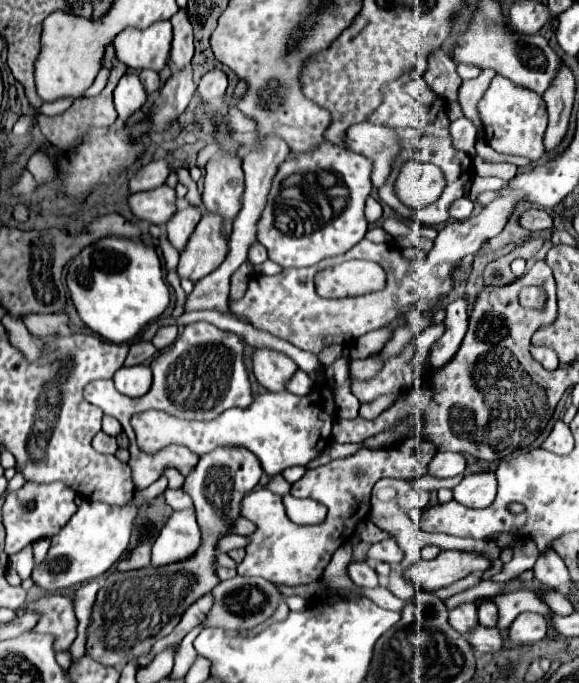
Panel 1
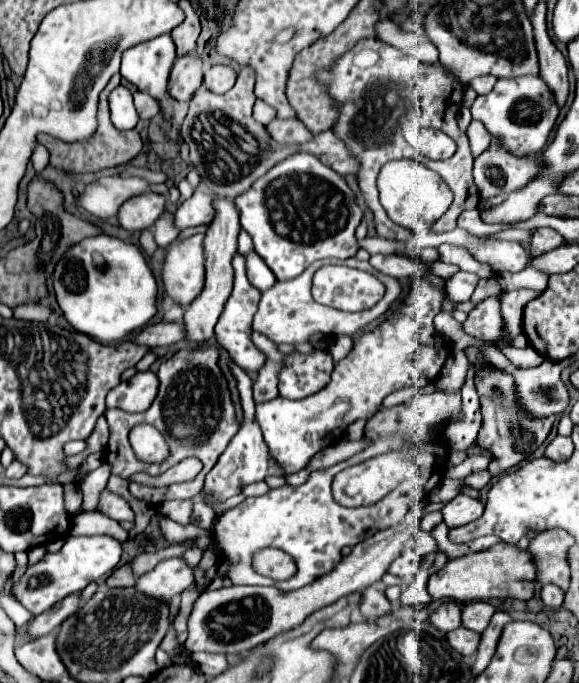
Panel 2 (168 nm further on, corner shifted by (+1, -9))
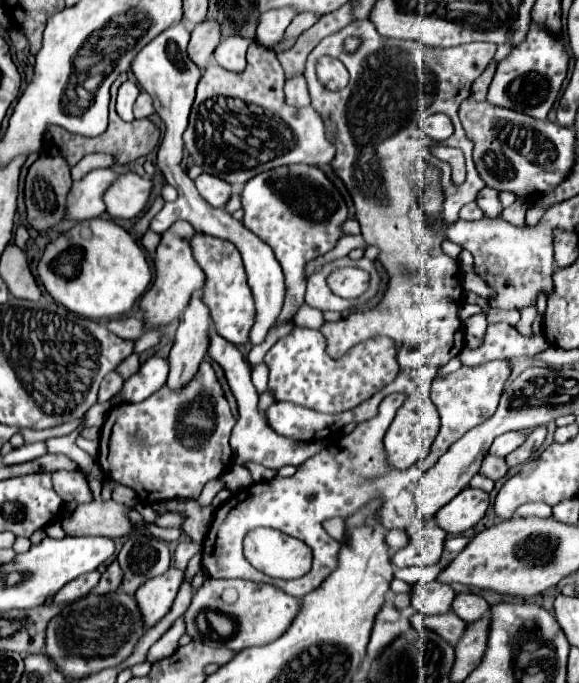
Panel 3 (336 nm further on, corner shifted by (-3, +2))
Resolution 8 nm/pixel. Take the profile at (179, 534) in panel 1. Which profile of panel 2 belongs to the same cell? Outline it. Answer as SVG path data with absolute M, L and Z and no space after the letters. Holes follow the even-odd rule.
M169 558L153 568L153 572L143 574L137 578L135 588L137 592L157 600L157 602L171 602L183 590L193 584L193 568L189 568L181 558Z

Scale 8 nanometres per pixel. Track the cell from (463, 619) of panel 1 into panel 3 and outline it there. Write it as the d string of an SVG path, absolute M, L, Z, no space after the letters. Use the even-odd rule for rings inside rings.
M437 581L417 583L413 587L413 607L417 613L429 617L451 611L451 601L455 599L455 591L449 585L441 585Z

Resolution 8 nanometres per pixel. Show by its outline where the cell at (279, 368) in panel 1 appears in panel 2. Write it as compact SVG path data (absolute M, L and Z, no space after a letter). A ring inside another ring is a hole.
M235 254L233 256L233 270L235 270L235 282L233 282L233 292L229 296L229 300L225 302L225 308L223 308L223 314L219 316L219 322L215 326L215 340L221 348L225 348L231 356L231 360L235 364L239 364L243 370L253 370L253 372L259 372L267 360L267 356L251 342L251 322L253 322L253 316L257 312L257 304L259 304L259 290L253 288L249 282L247 282L247 276L245 276L245 260L243 256Z

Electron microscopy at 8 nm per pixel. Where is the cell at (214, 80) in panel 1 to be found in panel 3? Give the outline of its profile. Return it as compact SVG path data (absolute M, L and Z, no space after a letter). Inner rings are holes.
M227 37L219 43L219 47L215 49L215 61L231 71L231 73L239 73L241 69L245 69L245 51L249 47L249 39L243 37Z

